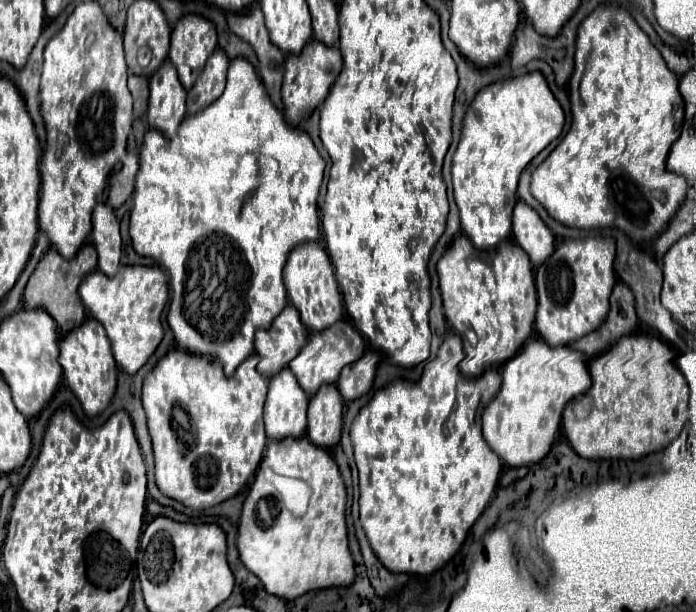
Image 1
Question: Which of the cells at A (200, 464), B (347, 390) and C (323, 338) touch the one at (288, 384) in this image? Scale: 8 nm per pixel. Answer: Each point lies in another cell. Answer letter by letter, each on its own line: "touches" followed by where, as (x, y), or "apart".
A: touches (262, 412)
B: apart
C: touches (298, 383)

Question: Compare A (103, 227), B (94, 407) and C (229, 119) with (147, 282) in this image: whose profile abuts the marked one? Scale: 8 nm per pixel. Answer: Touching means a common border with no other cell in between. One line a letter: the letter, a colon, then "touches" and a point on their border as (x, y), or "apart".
A: touches (108, 275)
B: touches (108, 338)
C: touches (168, 280)

